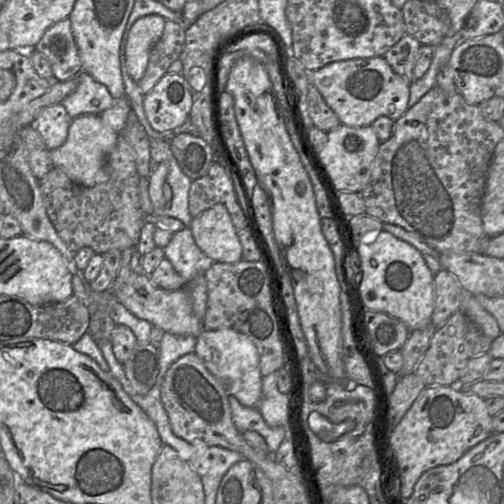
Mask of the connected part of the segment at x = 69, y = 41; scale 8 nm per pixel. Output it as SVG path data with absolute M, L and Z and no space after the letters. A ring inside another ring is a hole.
M69 18L53 24L34 46L48 60L53 81L66 81L82 72Z

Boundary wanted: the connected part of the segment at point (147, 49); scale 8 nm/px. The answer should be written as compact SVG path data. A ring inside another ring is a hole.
M151 14L138 19L132 26L126 44L126 67L131 78L140 83L153 46L163 34L166 19Z

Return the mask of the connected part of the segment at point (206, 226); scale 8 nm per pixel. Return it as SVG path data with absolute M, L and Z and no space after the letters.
M216 204L192 219L190 224L195 243L200 250L216 263L234 264L242 260L242 246L225 206Z

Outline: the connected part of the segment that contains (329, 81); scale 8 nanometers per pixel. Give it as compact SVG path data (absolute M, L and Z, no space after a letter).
M381 56L335 61L315 71L308 71L308 79L338 116L341 124L346 126L372 126L381 116L396 121L409 108L410 83L394 72Z

